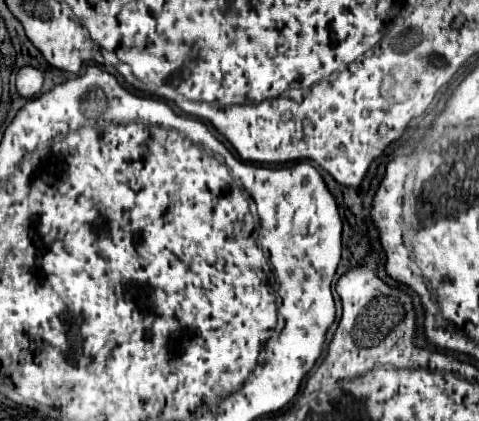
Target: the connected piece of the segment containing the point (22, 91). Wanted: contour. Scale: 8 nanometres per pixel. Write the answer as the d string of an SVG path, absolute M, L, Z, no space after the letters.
M26 66L26 68L18 70L16 88L18 88L20 96L24 96L24 98L36 96L42 90L42 84L44 84L44 76L42 76L40 70L36 70L32 66Z

